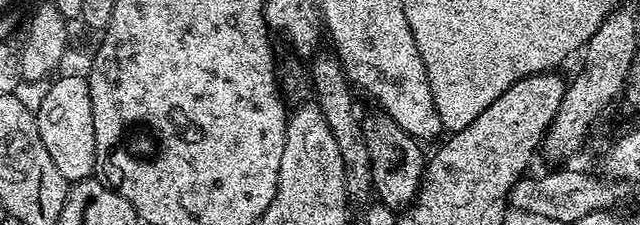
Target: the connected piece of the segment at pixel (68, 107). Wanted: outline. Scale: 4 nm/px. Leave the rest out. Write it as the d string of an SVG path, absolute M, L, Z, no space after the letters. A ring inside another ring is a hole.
M84 76L61 77L54 85L50 84L45 90L43 103L35 111L39 135L43 139L43 147L51 155L55 167L59 167L59 175L63 175L66 181L76 183L88 181L94 176L97 169L97 152L95 151L95 123L91 115L91 99L89 98L89 83Z

